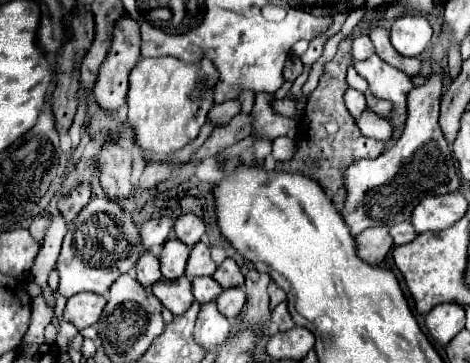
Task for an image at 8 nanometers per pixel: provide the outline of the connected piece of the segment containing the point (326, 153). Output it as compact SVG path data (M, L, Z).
M345 39L339 43L335 57L325 65L325 71L321 75L317 89L307 97L307 109L301 117L299 135L297 135L297 151L293 159L277 163L275 167L275 171L309 175L309 179L315 179L331 195L337 207L345 201L345 187L343 187L345 167L357 159L375 159L385 149L385 143L367 139L361 135L361 131L353 123L353 117L349 115L343 103L343 93L347 91L345 73L351 61L353 61L351 59L351 39Z

